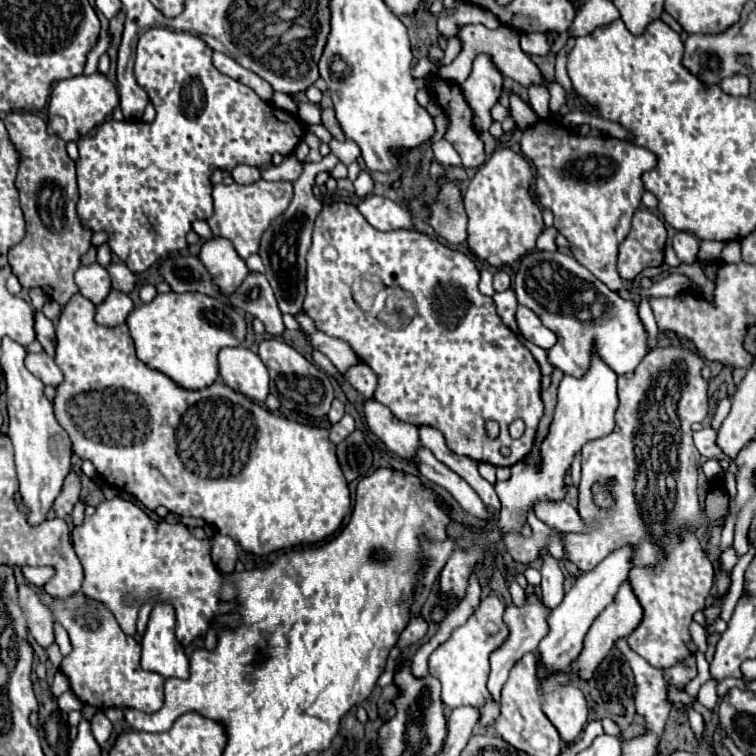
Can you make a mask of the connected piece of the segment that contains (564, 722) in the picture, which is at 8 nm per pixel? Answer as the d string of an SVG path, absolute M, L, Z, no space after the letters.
M566 669L540 679L540 691L544 691L542 709L546 717L558 729L560 737L572 743L588 719L588 705L582 691L576 687L574 673Z

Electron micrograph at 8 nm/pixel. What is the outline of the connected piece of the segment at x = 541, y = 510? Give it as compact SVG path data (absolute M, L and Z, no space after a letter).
M540 501L534 507L536 517L558 533L580 533L586 529L578 511L566 501Z

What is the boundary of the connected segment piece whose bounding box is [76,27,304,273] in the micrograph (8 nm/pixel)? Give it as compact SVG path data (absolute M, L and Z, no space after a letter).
M154 27L154 29L148 29L140 41L138 41L138 55L136 55L136 65L134 65L134 73L136 73L136 79L138 83L148 91L150 99L154 101L154 107L156 107L156 119L152 123L126 121L124 123L108 123L104 121L102 125L98 125L96 133L90 133L90 135L84 135L84 139L78 139L78 151L80 151L80 157L76 161L76 169L78 169L78 189L80 189L80 199L78 199L78 219L82 223L82 227L86 229L92 229L94 233L96 231L106 231L108 233L108 245L112 249L112 253L116 253L132 273L142 273L146 271L148 267L152 267L154 263L158 263L160 259L166 259L168 255L172 253L178 253L178 251L186 251L188 249L188 243L186 243L186 233L192 229L192 223L198 221L198 219L208 219L214 211L214 203L212 203L212 171L214 169L234 169L236 165L240 163L246 163L246 165L256 165L256 167L262 167L262 165L270 165L272 163L272 155L274 153L280 153L280 155L292 155L296 145L300 143L300 139L304 137L304 125L302 121L298 121L296 115L288 113L288 111L282 111L270 103L264 103L250 87L246 87L244 83L236 81L236 79L230 79L222 73L216 71L216 67L212 65L210 61L212 57L212 49L204 45L204 41L196 35L190 35L190 33L176 33L176 31L170 31L166 27Z

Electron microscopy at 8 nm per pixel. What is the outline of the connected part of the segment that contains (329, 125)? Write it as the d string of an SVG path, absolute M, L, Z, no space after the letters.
M322 109L322 125L334 135L334 139L338 139L338 141L346 139L344 131L340 129L340 123L334 117L334 109Z

